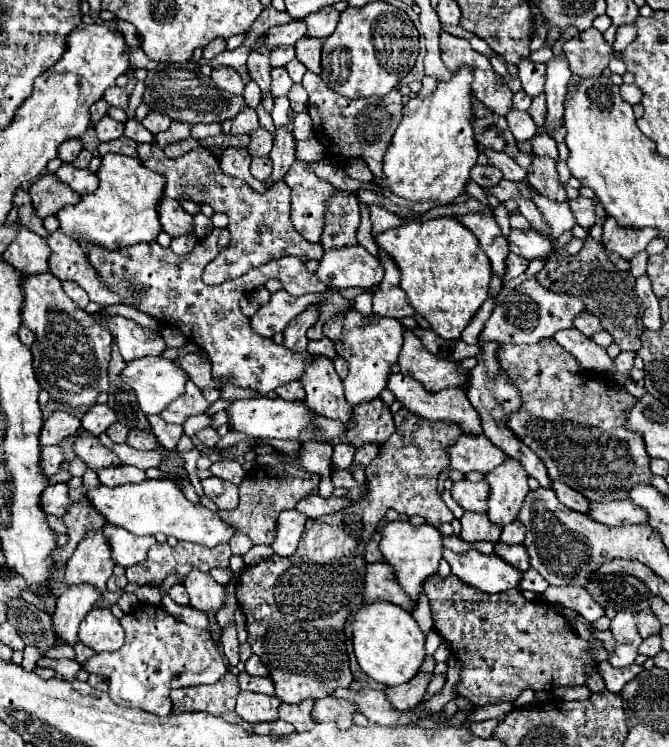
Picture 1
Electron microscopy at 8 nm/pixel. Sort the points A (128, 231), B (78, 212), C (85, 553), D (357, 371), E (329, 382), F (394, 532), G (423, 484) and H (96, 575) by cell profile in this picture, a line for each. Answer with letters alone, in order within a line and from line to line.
A B
C H
D
E
F
G

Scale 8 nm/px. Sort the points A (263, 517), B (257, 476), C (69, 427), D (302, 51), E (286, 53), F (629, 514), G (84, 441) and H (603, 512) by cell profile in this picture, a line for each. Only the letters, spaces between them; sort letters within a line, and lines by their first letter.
A B
C
D
E
F H
G

